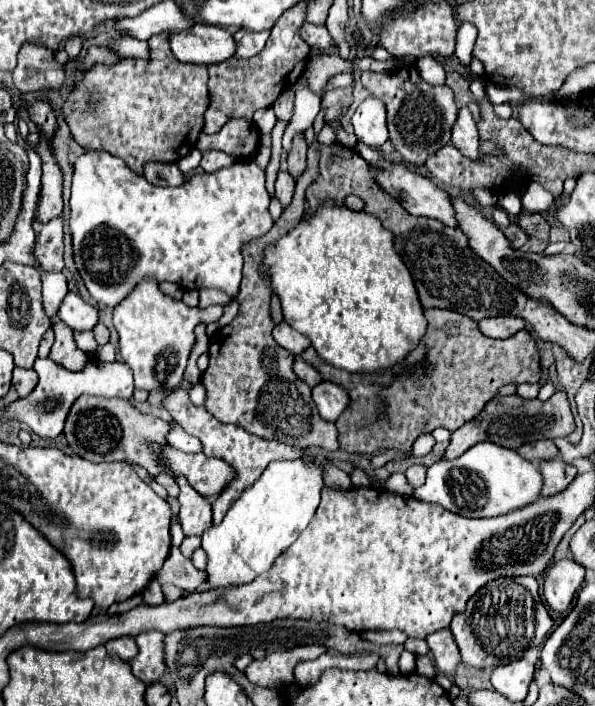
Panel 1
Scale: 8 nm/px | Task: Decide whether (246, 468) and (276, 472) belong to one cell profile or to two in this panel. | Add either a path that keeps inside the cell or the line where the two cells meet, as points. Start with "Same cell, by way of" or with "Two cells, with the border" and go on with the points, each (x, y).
Two cells, with the border (224, 518), (231, 505), (239, 499), (243, 491), (254, 485), (255, 481), (261, 477), (263, 471), (273, 461), (298, 459), (302, 458), (303, 454)

